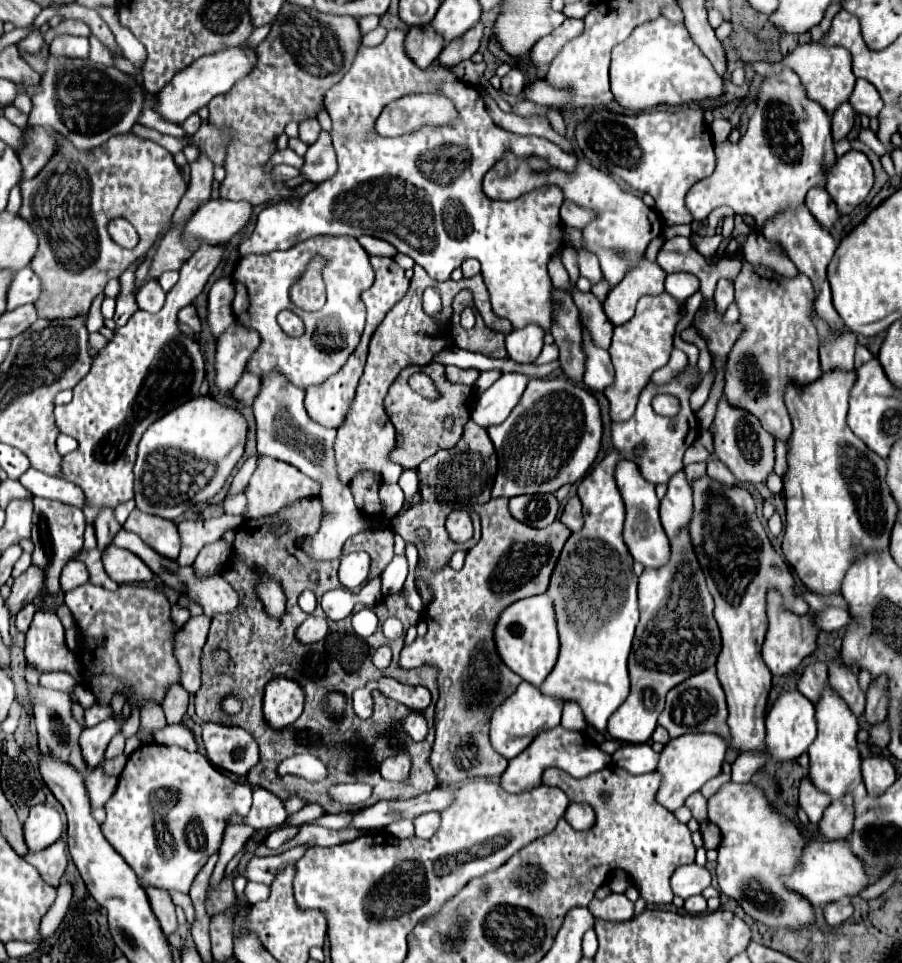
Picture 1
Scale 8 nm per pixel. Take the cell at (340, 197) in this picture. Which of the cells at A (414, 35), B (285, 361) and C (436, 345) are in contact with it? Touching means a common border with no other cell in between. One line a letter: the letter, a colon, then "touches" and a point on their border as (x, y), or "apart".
A: touches (411, 56)
B: touches (299, 242)
C: touches (491, 303)

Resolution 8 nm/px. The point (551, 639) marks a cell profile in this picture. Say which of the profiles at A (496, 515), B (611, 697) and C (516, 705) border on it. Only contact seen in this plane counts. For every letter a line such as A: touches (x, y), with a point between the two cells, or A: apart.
A: touches (495, 638)
B: touches (558, 636)
C: touches (531, 683)

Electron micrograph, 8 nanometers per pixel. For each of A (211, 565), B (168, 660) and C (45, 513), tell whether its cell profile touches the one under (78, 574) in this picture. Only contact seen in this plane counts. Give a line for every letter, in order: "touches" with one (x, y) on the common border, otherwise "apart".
A: apart
B: touches (77, 586)
C: touches (62, 571)

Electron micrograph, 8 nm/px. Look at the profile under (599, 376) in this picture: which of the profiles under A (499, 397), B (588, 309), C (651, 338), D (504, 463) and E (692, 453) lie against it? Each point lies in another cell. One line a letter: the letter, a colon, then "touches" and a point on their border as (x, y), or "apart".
A: apart
B: touches (591, 335)
C: touches (613, 369)
D: touches (586, 386)
E: apart

